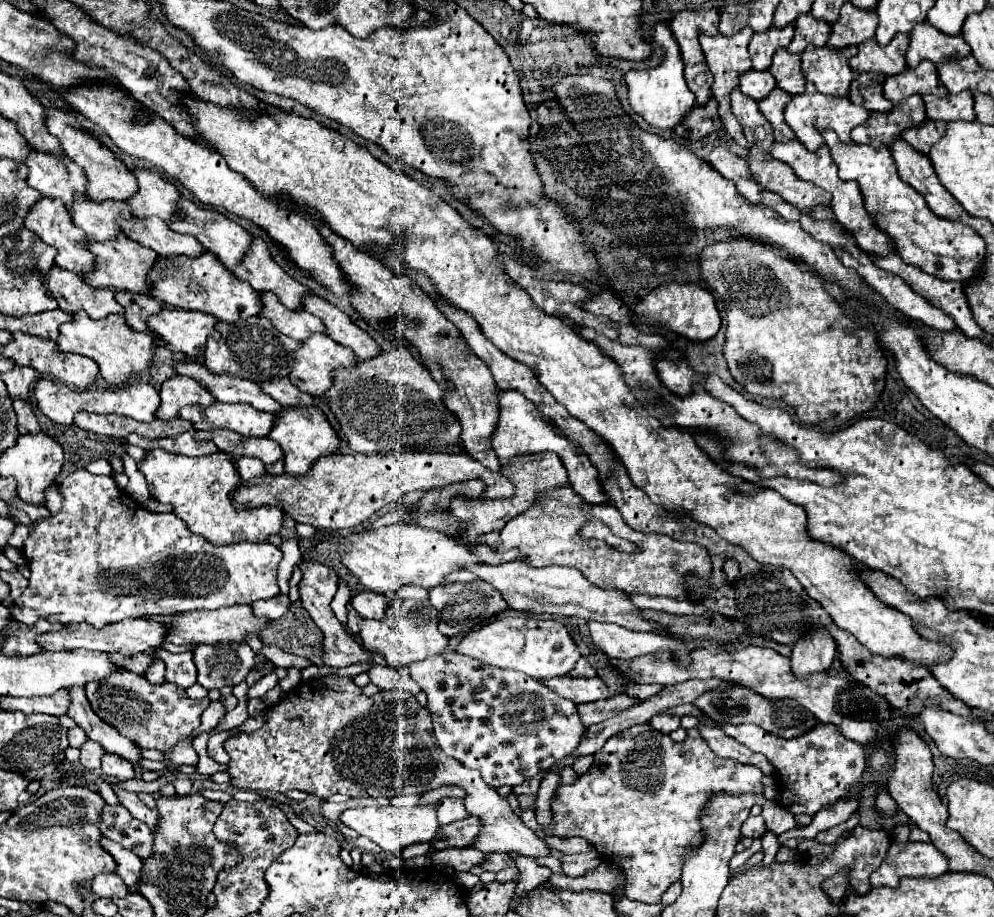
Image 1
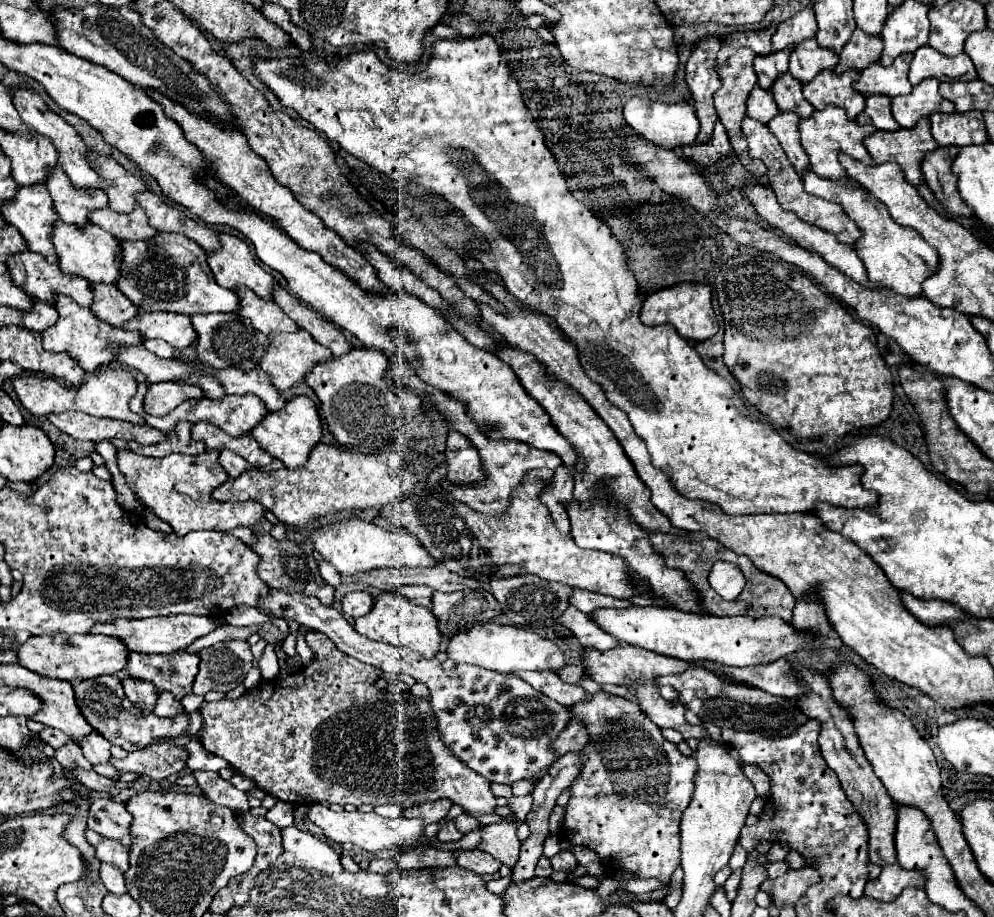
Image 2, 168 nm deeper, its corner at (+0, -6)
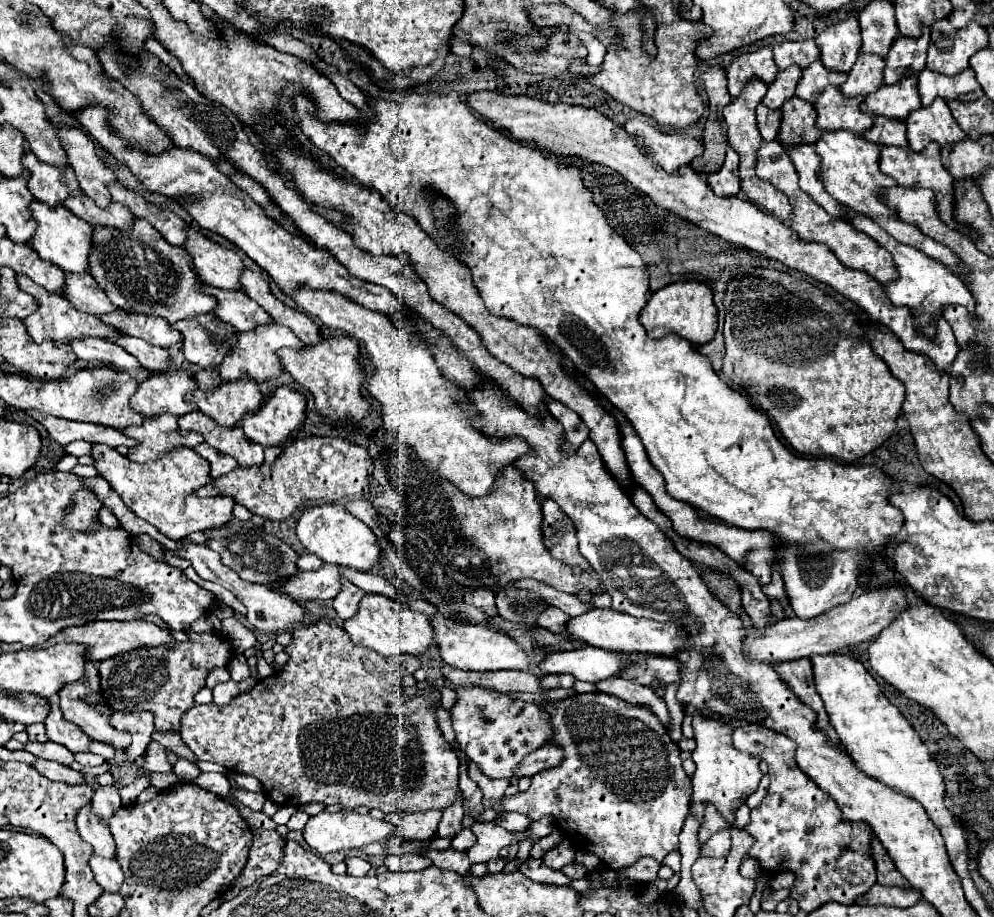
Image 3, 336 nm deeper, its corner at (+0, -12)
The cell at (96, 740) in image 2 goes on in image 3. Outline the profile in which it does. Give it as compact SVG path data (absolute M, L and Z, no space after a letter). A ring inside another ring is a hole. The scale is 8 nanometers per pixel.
M57 696L49 698L49 716L45 718L43 724L45 724L47 738L51 742L63 744L71 752L85 752L91 742L91 738L79 726L73 726L73 722L65 722Z

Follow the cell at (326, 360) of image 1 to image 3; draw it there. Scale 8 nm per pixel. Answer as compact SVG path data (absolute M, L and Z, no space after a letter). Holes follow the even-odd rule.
M265 324L265 326L255 326L249 332L237 332L237 346L223 358L223 362L219 366L215 366L215 370L221 374L223 380L237 380L241 378L241 374L249 374L253 376L257 382L267 380L267 378L275 378L281 374L281 364L277 358L277 350L281 346L291 346L291 348L301 348L301 340L285 326L281 324Z

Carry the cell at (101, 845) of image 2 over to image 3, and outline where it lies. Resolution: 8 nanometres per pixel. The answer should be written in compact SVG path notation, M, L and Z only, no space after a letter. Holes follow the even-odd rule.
M85 804L77 812L75 824L77 824L79 836L93 846L93 852L95 854L101 854L105 858L113 858L115 856L113 836L109 834L109 828L101 822L101 818L97 814L93 814L91 804Z

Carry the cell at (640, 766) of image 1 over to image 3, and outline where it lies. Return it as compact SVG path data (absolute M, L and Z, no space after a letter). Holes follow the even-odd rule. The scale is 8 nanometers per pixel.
M587 692L571 694L559 702L541 702L541 710L549 712L549 722L553 726L553 736L549 744L557 744L565 750L563 762L555 768L543 770L531 778L531 786L515 796L503 796L495 802L493 810L501 812L521 812L531 820L543 816L553 816L557 828L565 832L567 840L573 842L581 852L595 854L611 870L621 870L639 856L651 856L657 862L679 848L679 832L685 822L685 814L691 804L691 778L681 768L679 746L671 742L667 728L655 718L655 714L641 704L629 704L621 698Z

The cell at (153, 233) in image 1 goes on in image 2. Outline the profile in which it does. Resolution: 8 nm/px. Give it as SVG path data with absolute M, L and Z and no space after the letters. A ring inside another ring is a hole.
M137 206L129 214L119 214L111 208L103 208L103 210L93 212L89 220L101 226L103 230L111 232L119 240L143 240L145 242L157 234L157 230L149 224L141 206Z

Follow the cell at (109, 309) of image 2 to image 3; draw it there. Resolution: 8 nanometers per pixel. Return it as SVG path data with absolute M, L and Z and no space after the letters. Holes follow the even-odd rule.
M65 272L65 286L63 296L77 308L93 316L107 314L109 310L115 310L115 306L109 302L105 292L93 282L93 276L89 272Z

